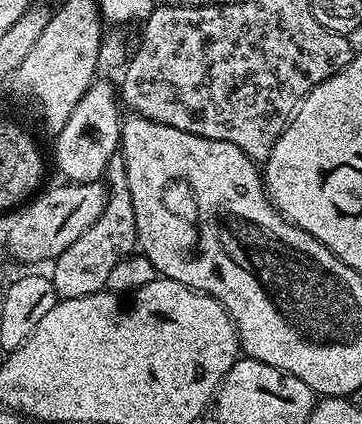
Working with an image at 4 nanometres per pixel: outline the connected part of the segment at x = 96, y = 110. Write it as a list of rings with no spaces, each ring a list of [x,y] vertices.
[[[103,77],[97,78],[88,92],[74,105],[74,113],[62,125],[62,129],[55,132],[56,148],[52,155],[56,158],[56,167],[70,183],[95,183],[103,176],[104,170],[117,154],[120,145],[120,125],[122,122],[121,104],[118,102],[118,91]]]

